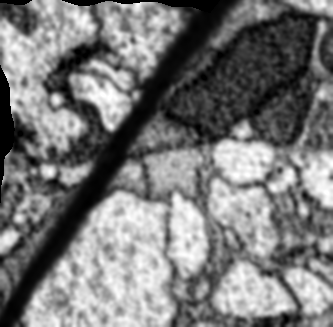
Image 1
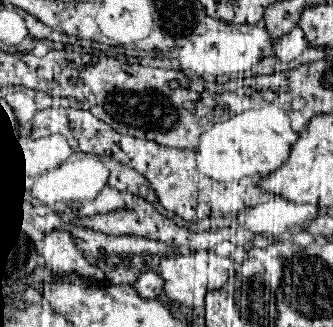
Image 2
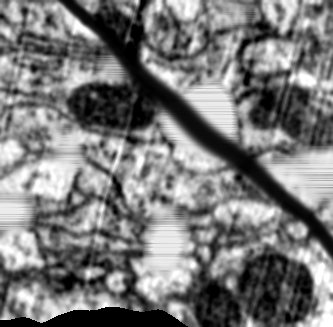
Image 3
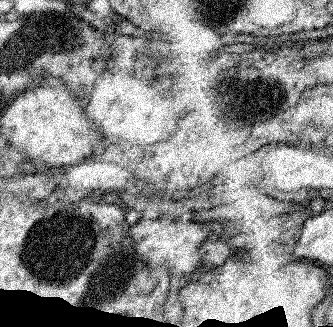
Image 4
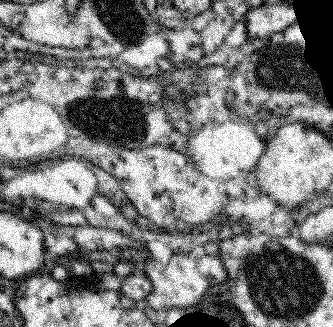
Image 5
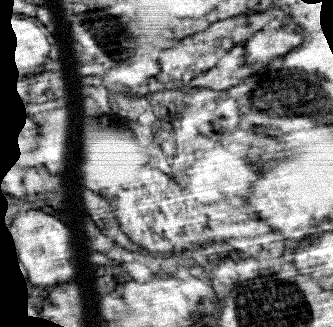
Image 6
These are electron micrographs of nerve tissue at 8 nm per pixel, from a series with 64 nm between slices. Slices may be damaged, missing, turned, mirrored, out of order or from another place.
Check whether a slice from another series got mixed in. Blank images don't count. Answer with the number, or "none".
1

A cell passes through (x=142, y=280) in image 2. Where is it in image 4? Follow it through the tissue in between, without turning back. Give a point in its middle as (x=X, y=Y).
(x=215, y=253)

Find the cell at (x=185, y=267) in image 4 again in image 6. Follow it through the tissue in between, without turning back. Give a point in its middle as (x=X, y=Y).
(x=164, y=307)

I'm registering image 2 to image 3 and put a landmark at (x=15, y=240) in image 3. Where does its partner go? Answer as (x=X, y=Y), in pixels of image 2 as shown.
(x=54, y=241)

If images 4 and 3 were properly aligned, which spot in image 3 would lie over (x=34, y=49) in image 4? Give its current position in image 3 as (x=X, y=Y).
(x=292, y=127)

